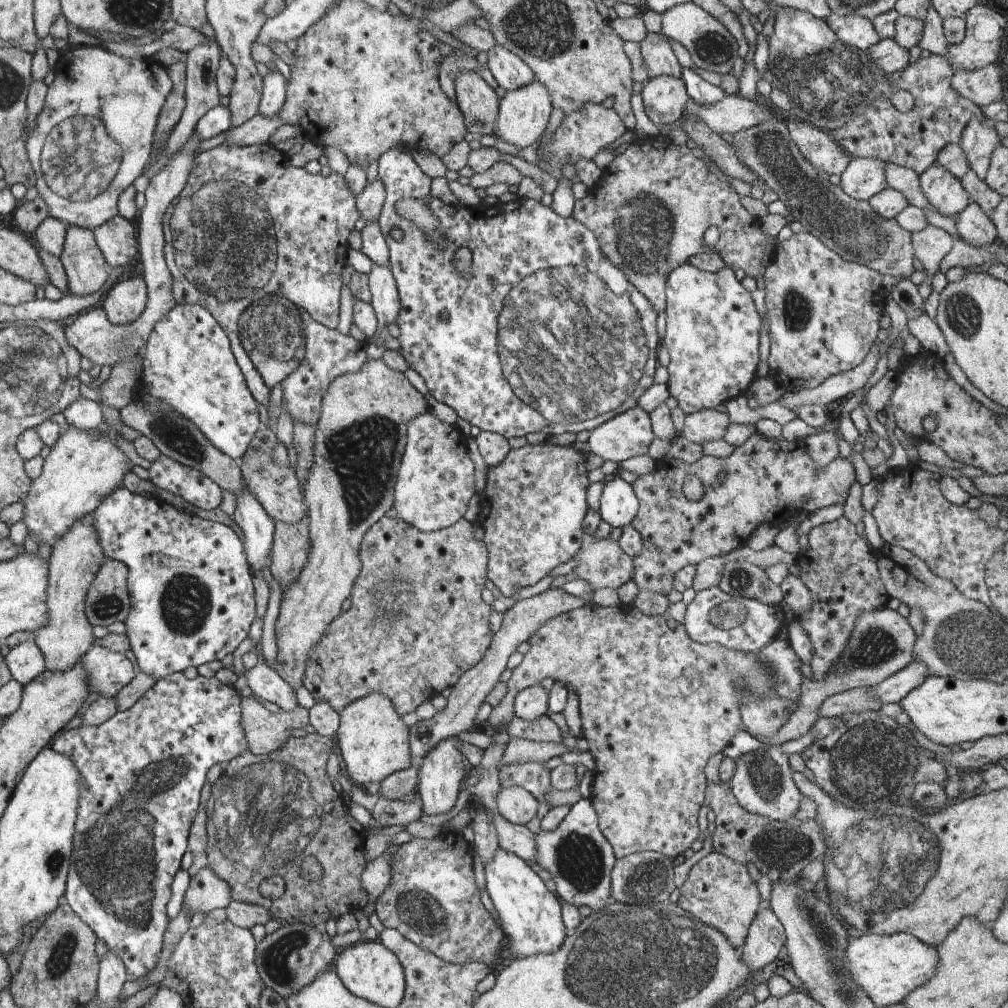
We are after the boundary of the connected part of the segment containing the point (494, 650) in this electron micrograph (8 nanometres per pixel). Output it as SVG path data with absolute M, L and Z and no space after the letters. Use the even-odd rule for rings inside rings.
M563 588L548 589L533 598L517 601L513 608L505 612L502 627L494 634L494 639L485 653L484 659L481 663L471 667L457 681L452 693L447 698L446 708L437 712L430 720L416 722L409 728L409 748L414 765L420 765L420 762L439 743L448 741L461 732L469 731L476 724L474 719L481 704L484 703L485 696L498 684L501 675L507 669L509 657L517 651L520 644L528 641L548 620L583 608L585 605L585 601L581 597L566 593Z

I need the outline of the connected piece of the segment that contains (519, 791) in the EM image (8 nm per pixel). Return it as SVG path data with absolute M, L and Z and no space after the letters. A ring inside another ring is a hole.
M501 786L496 799L499 814L511 824L527 825L537 816L539 801L524 788Z

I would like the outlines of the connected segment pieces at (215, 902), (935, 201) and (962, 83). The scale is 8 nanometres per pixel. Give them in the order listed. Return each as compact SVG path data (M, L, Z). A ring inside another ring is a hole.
M209 866L203 867L191 880L183 905L191 917L197 911L206 914L217 908L226 909L234 900L229 882Z
M933 165L919 176L921 190L928 203L942 215L962 213L970 204L969 195L956 179L944 168Z
M986 66L976 71L958 70L951 86L959 96L974 102L980 108L1003 99L1000 74L996 66Z

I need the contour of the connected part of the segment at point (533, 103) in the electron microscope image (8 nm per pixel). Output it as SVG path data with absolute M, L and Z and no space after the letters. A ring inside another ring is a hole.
M537 80L526 87L508 91L500 101L500 115L497 117L497 129L494 136L498 138L498 141L502 140L520 149L530 147L538 143L546 134L552 110L552 98L549 96L548 89Z

